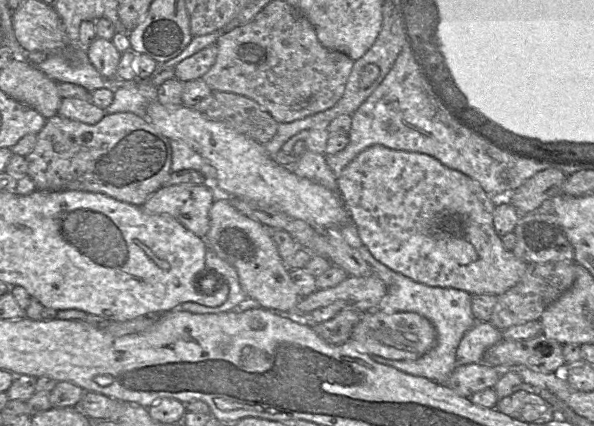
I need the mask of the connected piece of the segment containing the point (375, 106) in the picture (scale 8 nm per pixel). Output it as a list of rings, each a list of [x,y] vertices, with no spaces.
[[[407,44],[403,46],[382,83],[352,114],[348,137],[347,146],[334,155],[307,150],[296,156],[293,166],[283,167],[341,196],[337,177],[343,169],[366,148],[382,145],[393,150],[431,156],[447,168],[459,171],[476,181],[490,197],[495,199],[510,194],[539,172],[548,169],[559,170],[560,166],[564,166],[556,163],[540,163],[507,153],[458,124],[422,77]]]

